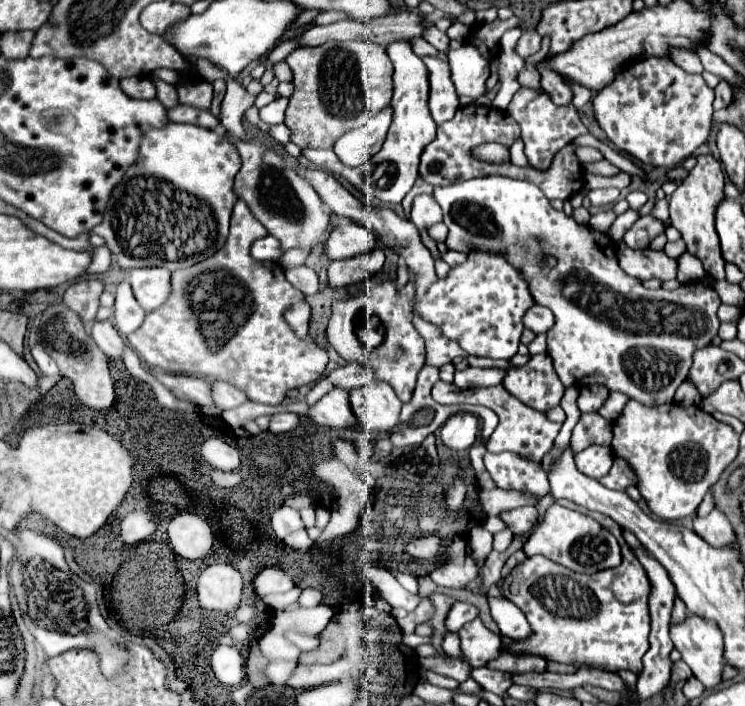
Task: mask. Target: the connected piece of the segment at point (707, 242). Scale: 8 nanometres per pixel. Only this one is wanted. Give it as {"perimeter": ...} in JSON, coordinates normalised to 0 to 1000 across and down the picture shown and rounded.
{"perimeter":[[[949,217],[949,220],[936,220],[936,234],[925,242],[925,248],[901,276],[901,319],[917,333],[922,356],[941,367],[946,387],[960,398],[973,395],[973,370],[968,364],[965,336],[960,327],[960,299],[962,290],[973,282],[970,265],[973,265],[973,248],[968,242],[968,231],[954,217]]]}

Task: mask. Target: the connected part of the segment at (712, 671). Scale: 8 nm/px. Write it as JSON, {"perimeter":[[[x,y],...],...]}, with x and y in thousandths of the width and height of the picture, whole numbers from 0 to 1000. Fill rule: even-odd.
{"perimeter":[[[925,871],[911,885],[901,882],[898,902],[901,902],[906,919],[914,925],[917,936],[928,945],[930,956],[946,970],[946,976],[957,976],[968,967],[968,950],[973,945],[973,939],[970,939],[970,897],[960,880],[952,880],[952,877],[944,877],[936,871]]]}

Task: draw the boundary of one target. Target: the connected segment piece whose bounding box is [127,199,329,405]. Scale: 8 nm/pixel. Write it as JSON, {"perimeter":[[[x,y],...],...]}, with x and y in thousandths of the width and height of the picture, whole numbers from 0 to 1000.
{"perimeter":[[[321,282],[310,305],[310,327],[305,344],[281,364],[251,381],[232,384],[232,412],[221,432],[197,443],[192,460],[170,477],[173,489],[187,506],[205,523],[240,531],[267,531],[297,537],[329,554],[337,568],[356,574],[374,574],[383,565],[385,551],[407,548],[426,540],[439,520],[439,497],[431,494],[420,477],[399,477],[383,455],[383,441],[409,424],[383,394],[380,378],[372,371],[342,370],[334,361],[340,341],[358,333],[358,324],[334,302],[334,293]]]}

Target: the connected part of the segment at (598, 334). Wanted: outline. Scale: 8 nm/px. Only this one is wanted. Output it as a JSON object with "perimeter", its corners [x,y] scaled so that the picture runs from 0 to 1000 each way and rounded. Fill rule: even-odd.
{"perimeter":[[[659,248],[616,256],[597,265],[587,262],[581,265],[581,276],[592,290],[597,319],[603,322],[603,333],[597,341],[603,353],[619,358],[630,358],[635,353],[662,353],[678,358],[686,375],[702,381],[715,424],[742,441],[745,460],[734,472],[734,500],[740,503],[745,525],[758,548],[804,542],[812,545],[817,554],[834,554],[860,568],[863,574],[903,571],[909,548],[922,534],[930,497],[952,489],[954,480],[962,475],[962,438],[968,432],[968,424],[960,409],[946,407],[941,398],[914,404],[906,412],[866,409],[855,392],[844,392],[828,375],[828,364],[823,358],[826,347],[815,330],[804,330],[791,319],[777,319],[756,299],[745,299],[732,276],[710,256]],[[729,361],[748,364],[748,378],[732,381]],[[911,415],[917,415],[917,421],[928,415],[922,424],[917,424],[917,432],[906,429]],[[911,432],[925,435],[933,452],[933,466],[922,455],[922,441],[911,438]]]}

